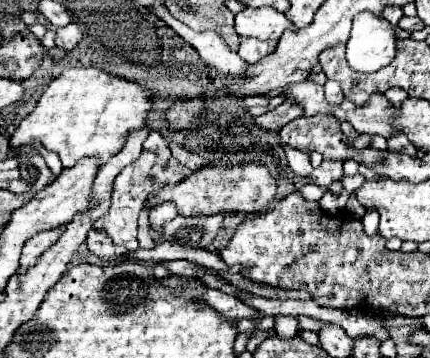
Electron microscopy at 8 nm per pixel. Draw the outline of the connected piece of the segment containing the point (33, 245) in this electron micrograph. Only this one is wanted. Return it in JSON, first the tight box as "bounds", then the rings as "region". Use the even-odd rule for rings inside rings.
{"bounds":[18,227,64,273],"region":[[[58,227],[52,231],[38,233],[36,237],[30,237],[22,249],[18,273],[24,273],[24,269],[28,269],[28,265],[36,265],[36,257],[40,257],[40,253],[44,253],[44,249],[48,249],[48,245],[54,245],[62,231],[64,231],[64,227]]]}

